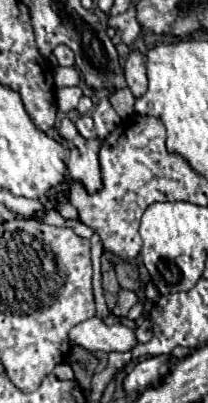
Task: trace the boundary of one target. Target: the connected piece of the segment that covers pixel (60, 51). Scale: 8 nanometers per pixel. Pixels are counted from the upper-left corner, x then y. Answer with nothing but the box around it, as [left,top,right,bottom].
[53,45,75,65]

